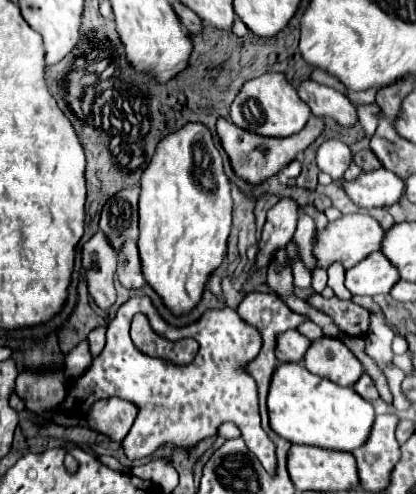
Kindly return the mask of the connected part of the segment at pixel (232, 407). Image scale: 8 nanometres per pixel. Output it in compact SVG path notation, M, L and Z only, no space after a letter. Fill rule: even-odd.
M135 295L127 303L123 303L115 315L115 319L107 327L107 343L101 355L93 361L85 375L74 381L61 403L62 412L67 414L79 412L79 399L82 411L88 413L92 405L107 397L129 397L137 403L139 417L133 423L129 435L121 441L127 459L143 459L153 455L163 445L173 445L183 451L191 451L199 441L207 437L217 437L217 429L225 421L233 421L239 429L243 441L251 453L259 457L265 471L269 475L277 473L277 457L275 445L267 437L261 427L259 405L257 405L257 383L249 381L249 375L243 371L243 365L257 357L261 351L261 333L243 321L239 313L231 307L207 309L197 321L175 327L169 325L153 305L153 301L145 295ZM135 313L145 313L155 331L191 331L191 337L199 343L199 353L187 365L175 365L163 357L151 357L139 351L133 345L129 335L131 319Z

